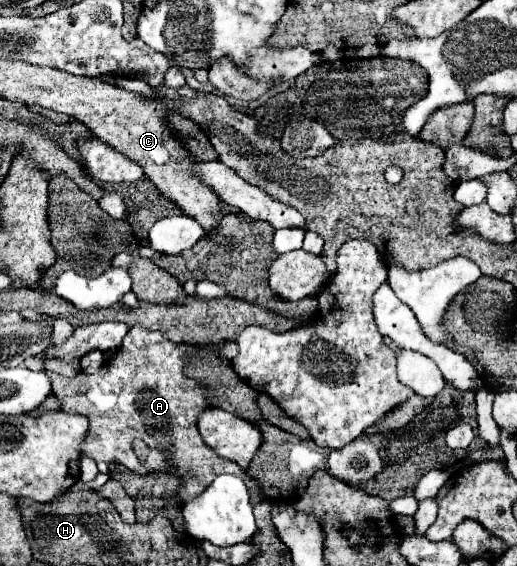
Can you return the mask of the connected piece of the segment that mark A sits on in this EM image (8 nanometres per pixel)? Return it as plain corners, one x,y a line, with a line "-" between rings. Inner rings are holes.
134,326
126,334
120,350
122,354
104,362
96,374
78,372
74,378
64,378
48,372
54,396
62,402
62,408
70,414
86,416
90,422
80,452
96,462
118,462
136,474
166,472
176,478
192,474
204,486
208,486
218,474
238,474
248,484
250,504
256,506
262,502
266,496
260,482
250,478
238,464
214,454
214,450
210,450
198,434
198,414
210,406
202,386
196,380
186,378
182,372
194,346
174,344
168,342
162,332
150,332
-
136,438
144,440
148,446
148,458
144,464
138,462
138,456
132,450
132,442

